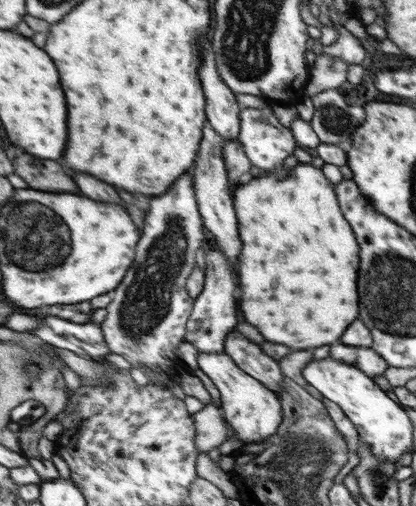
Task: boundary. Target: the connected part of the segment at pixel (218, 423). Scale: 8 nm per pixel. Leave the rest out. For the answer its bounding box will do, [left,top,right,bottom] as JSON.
[193,401,230,452]

